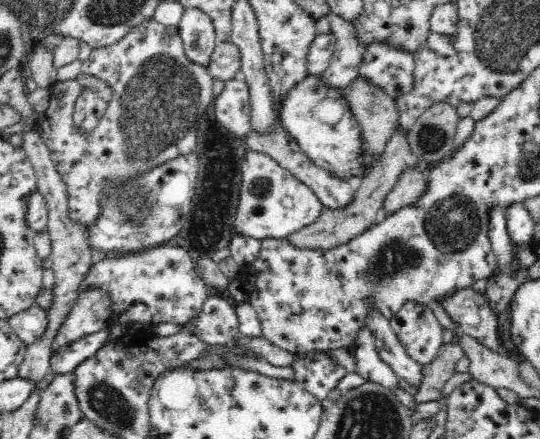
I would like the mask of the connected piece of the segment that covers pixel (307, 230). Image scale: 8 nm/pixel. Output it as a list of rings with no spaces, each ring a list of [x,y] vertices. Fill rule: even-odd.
[[[399,126],[395,129],[393,136],[386,142],[384,152],[379,156],[377,164],[361,180],[362,183],[354,192],[354,198],[350,204],[340,209],[325,208],[316,222],[301,228],[291,234],[289,241],[298,248],[334,248],[340,244],[346,244],[350,238],[366,232],[372,225],[376,224],[378,210],[383,208],[384,199],[398,182],[400,174],[408,166],[416,167],[418,159],[412,156],[412,151],[408,148],[407,132]]]

